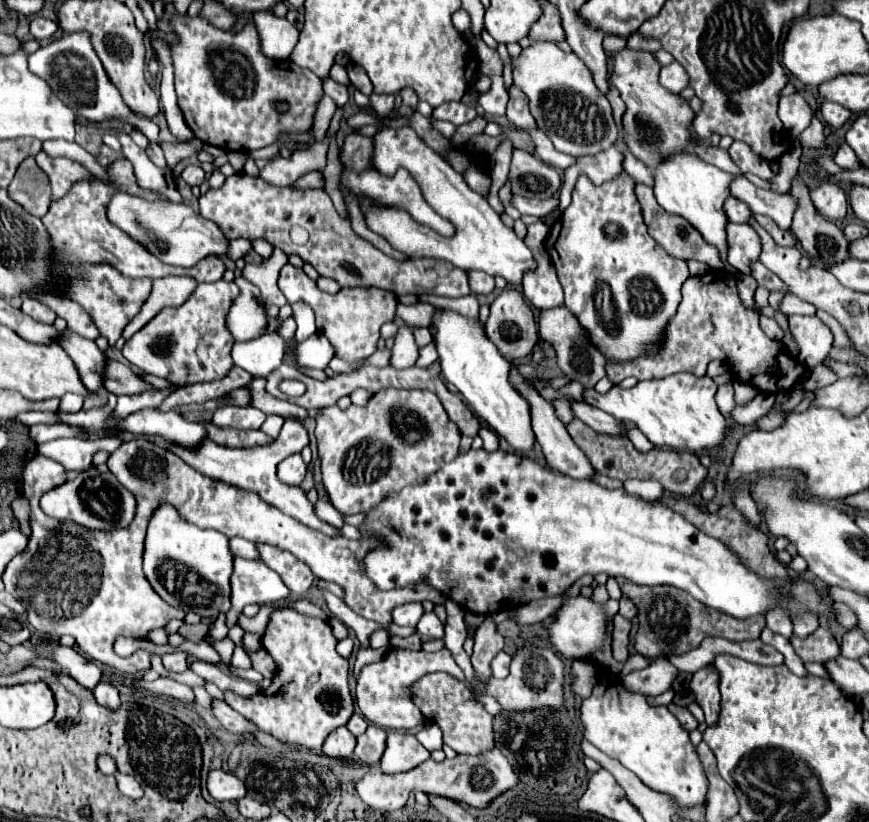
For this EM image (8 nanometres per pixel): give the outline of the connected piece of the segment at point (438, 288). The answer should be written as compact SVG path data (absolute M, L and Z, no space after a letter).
M234 173L226 177L224 187L208 189L208 193L200 197L200 215L222 227L226 239L264 237L272 247L282 249L286 255L298 255L304 263L310 263L318 275L338 281L340 287L360 287L362 279L364 287L378 287L394 295L434 293L464 297L472 293L468 273L450 261L428 257L398 261L358 237L350 221L338 217L332 199L322 189L294 191L290 187L274 187L262 177Z

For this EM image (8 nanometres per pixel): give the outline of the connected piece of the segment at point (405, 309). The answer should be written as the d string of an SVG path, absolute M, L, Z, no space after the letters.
M428 303L398 305L398 311L396 311L396 315L400 315L410 329L428 327L428 321L430 321L432 313L434 313L434 311L432 311L432 305L428 305Z

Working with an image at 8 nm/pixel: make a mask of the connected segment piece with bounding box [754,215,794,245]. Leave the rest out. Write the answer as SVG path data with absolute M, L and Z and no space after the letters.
M756 215L754 217L774 239L776 239L776 243L780 243L780 245L794 245L794 235L792 233L788 233L788 231L782 231L770 217L764 217L764 215Z

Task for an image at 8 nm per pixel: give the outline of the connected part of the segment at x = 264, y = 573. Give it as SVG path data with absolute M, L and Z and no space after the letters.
M236 557L232 573L232 611L226 615L226 625L232 629L238 611L248 603L268 605L288 599L290 589L284 581L264 563Z

